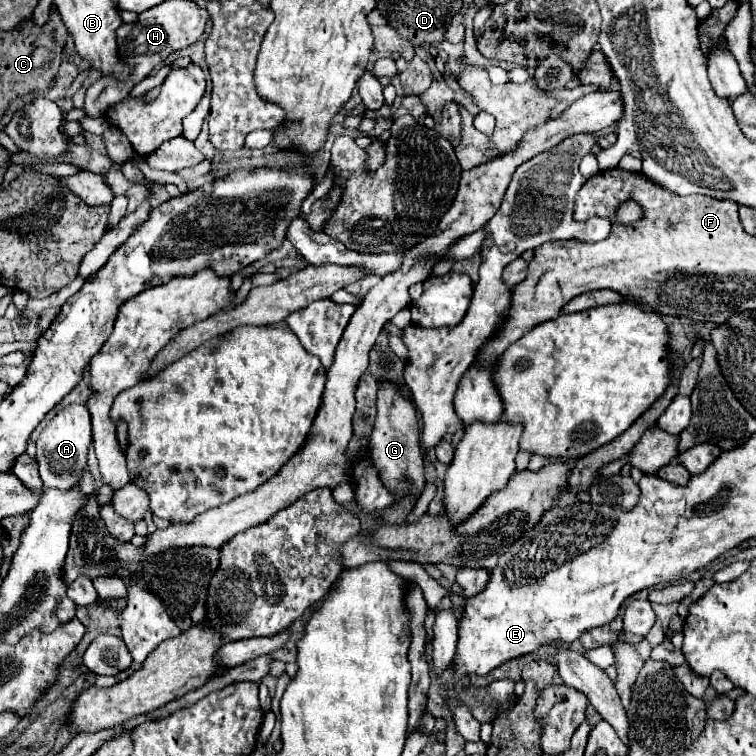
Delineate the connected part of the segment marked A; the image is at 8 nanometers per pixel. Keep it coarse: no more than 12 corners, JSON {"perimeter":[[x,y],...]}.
{"perimeter":[[65,405],[37,437],[45,487],[71,489],[91,445],[85,405]]}

